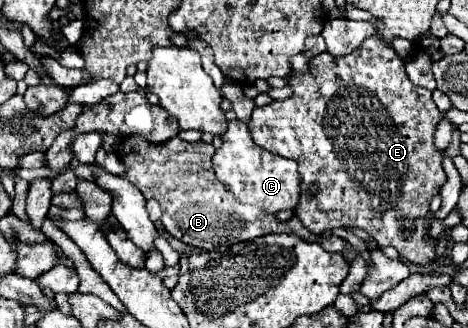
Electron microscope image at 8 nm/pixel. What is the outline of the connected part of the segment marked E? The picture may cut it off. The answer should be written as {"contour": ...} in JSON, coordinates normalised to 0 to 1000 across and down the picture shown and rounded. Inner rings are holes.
{"contour":[[[803,107],[778,122],[744,168],[714,174],[701,155],[679,162],[662,180],[650,229],[624,216],[611,241],[624,296],[543,326],[530,393],[556,448],[637,497],[645,595],[632,655],[645,686],[671,716],[684,716],[705,692],[769,692],[795,716],[812,753],[846,753],[876,802],[910,808],[923,796],[932,784],[932,741],[915,729],[919,680],[910,655],[919,649],[919,607],[953,552],[944,473],[923,436],[932,381],[944,363],[944,345],[927,326],[923,277],[880,259],[863,223],[863,186]],[[662,570],[675,570],[679,582],[662,595]],[[829,637],[859,643],[868,680],[812,680],[816,649]]]}

